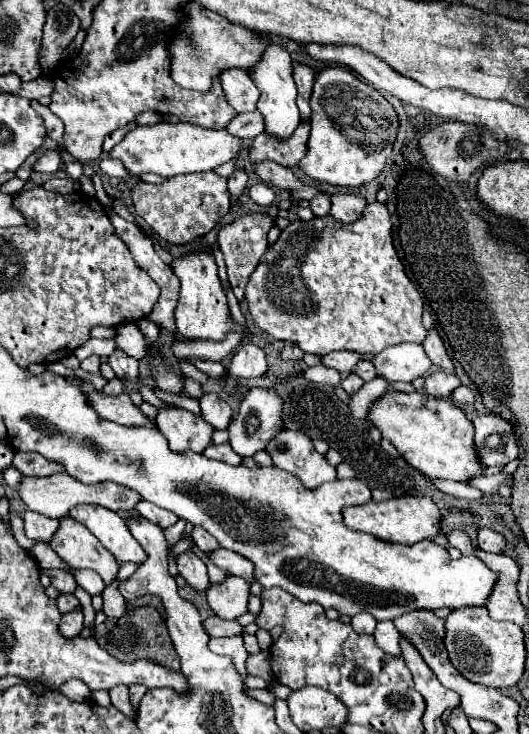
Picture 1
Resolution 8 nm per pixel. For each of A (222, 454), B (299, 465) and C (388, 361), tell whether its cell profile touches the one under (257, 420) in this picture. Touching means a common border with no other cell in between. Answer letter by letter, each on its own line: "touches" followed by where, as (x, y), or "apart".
A: touches (234, 450)
B: touches (271, 439)
C: apart

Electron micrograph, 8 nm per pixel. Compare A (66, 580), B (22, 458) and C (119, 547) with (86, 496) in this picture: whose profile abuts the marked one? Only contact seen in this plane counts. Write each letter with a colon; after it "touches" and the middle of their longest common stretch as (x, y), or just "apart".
A: apart
B: touches (43, 475)
C: touches (97, 505)

